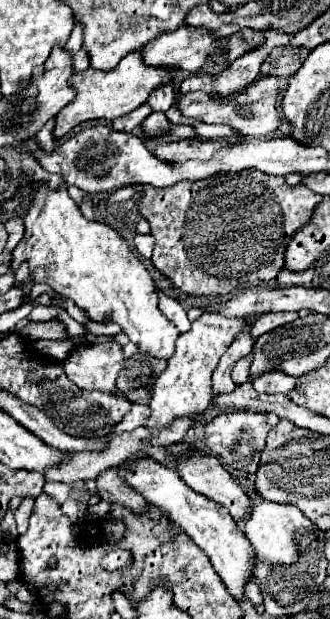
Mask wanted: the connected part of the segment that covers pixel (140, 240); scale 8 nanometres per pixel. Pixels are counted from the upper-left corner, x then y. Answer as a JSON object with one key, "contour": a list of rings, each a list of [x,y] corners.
{"contour":[[[137,234],[137,236],[135,236],[135,248],[137,248],[139,254],[145,256],[145,258],[151,258],[153,244],[155,244],[155,238],[153,238],[151,234]]]}

